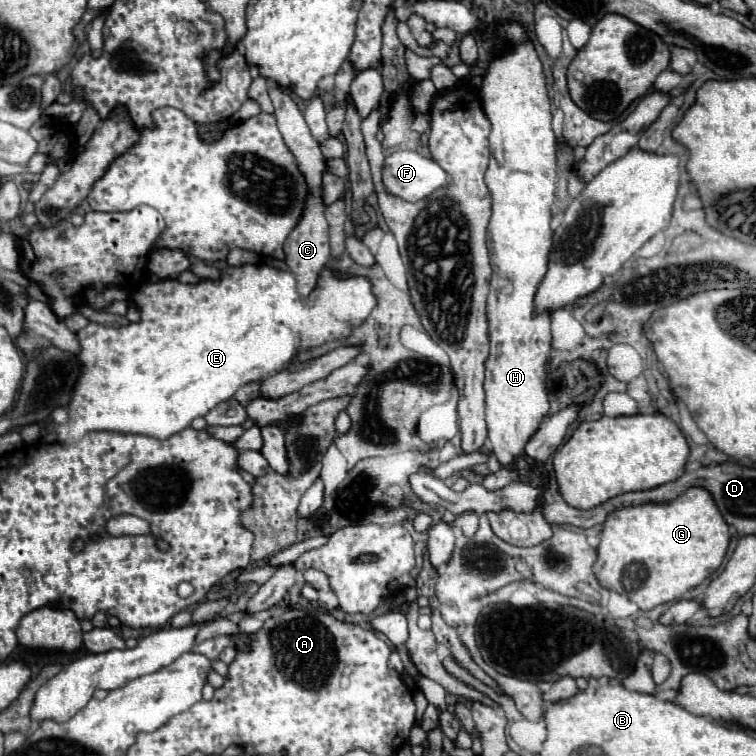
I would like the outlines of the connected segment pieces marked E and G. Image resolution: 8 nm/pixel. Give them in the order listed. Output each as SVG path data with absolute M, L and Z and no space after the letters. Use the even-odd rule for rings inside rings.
M247 264L247 266L227 266L221 272L219 280L201 280L199 284L183 284L179 280L159 280L155 284L145 284L141 286L135 294L133 294L137 306L141 308L141 322L139 324L129 324L129 326L101 326L91 322L89 326L85 326L77 338L83 346L81 354L77 356L85 368L85 372L81 372L81 384L77 384L77 392L73 392L73 400L69 402L69 422L65 428L65 442L73 442L81 436L85 436L87 432L119 432L119 434L143 434L143 436L153 436L159 440L167 440L169 436L185 430L191 426L191 422L199 416L205 416L211 408L215 408L219 402L225 402L229 398L233 398L233 394L249 384L249 382L257 382L263 380L267 374L273 374L281 368L285 368L291 358L295 356L295 348L293 348L293 338L299 340L299 348L311 348L311 346L319 346L327 340L337 340L337 338L347 338L351 328L359 326L365 322L365 318L371 314L373 304L377 304L377 300L373 300L373 292L369 288L369 280L361 280L361 276L353 276L353 280L337 280L337 276L333 276L331 270L323 270L319 276L319 284L313 290L313 296L309 296L309 300L301 302L301 296L297 296L297 288L295 288L295 280L291 276L291 272L281 272L275 270L271 266L265 264Z
M689 488L677 500L665 504L643 504L613 510L601 530L601 544L597 550L597 562L593 574L607 590L615 590L635 602L641 610L651 610L659 604L675 602L691 588L709 578L725 558L729 546L729 526L721 520L721 512L713 504L713 498L705 488Z

